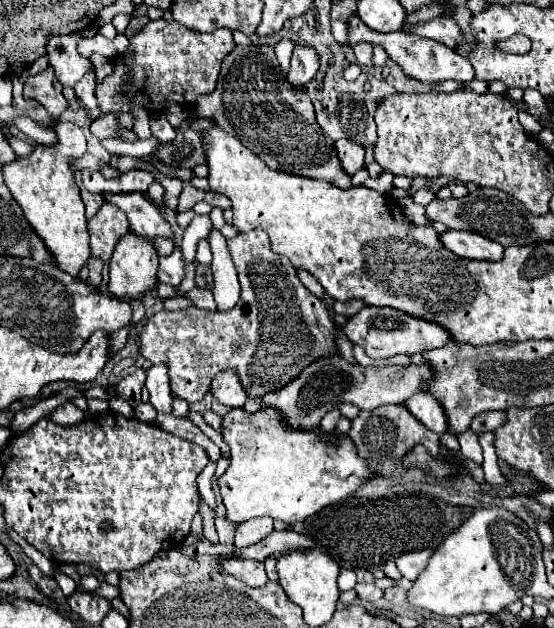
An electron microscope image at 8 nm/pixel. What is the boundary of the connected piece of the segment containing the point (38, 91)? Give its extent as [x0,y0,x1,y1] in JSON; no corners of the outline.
[24,68,66,118]

